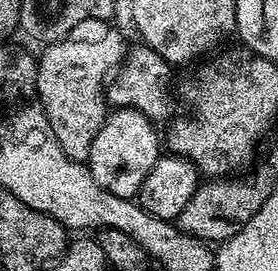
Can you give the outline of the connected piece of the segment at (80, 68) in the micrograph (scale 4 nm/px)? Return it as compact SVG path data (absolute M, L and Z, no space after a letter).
M105 31L94 39L73 38L66 37L48 44L44 48L45 52L36 56L37 96L41 98L41 108L43 113L47 113L47 121L51 121L55 138L59 145L63 145L63 153L67 153L67 157L72 159L85 161L89 158L91 141L95 141L95 133L99 133L107 114L107 80L125 62L127 42L117 31Z

